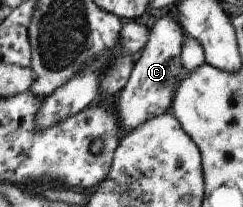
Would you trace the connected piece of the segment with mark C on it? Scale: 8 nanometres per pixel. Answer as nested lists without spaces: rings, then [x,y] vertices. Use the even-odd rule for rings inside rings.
[[[162,16],[148,29],[146,43],[133,61],[128,81],[117,95],[117,116],[122,135],[169,111],[175,89],[187,73],[180,63],[183,35],[184,31],[171,17]]]

